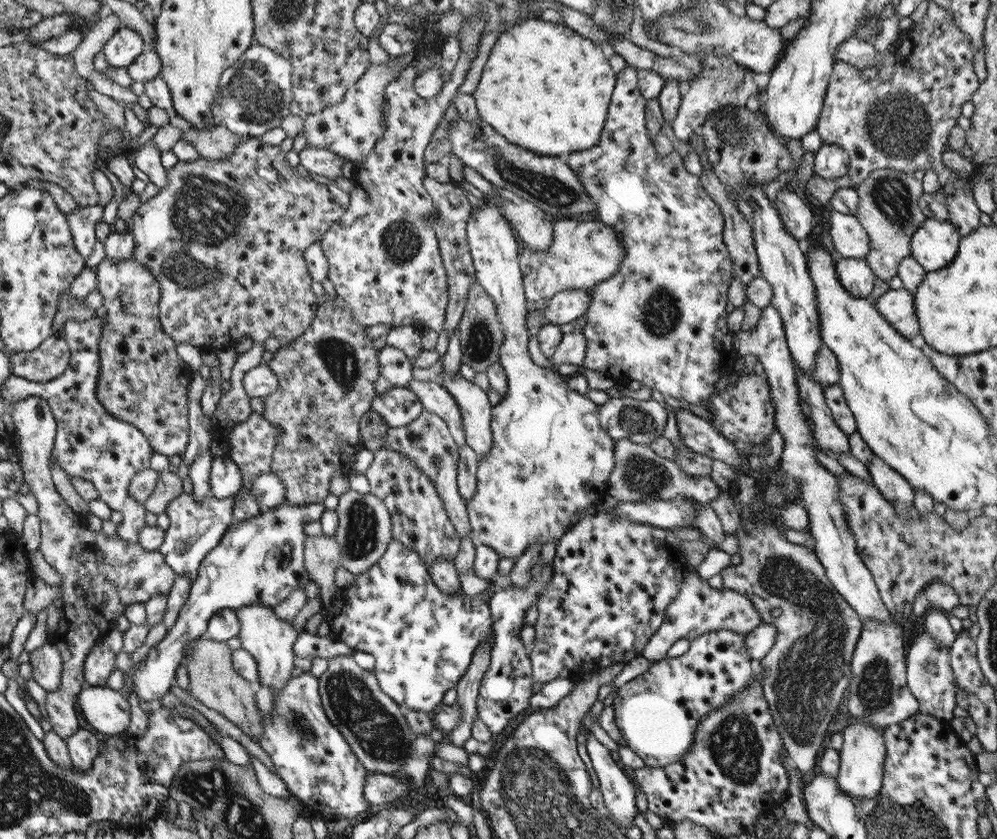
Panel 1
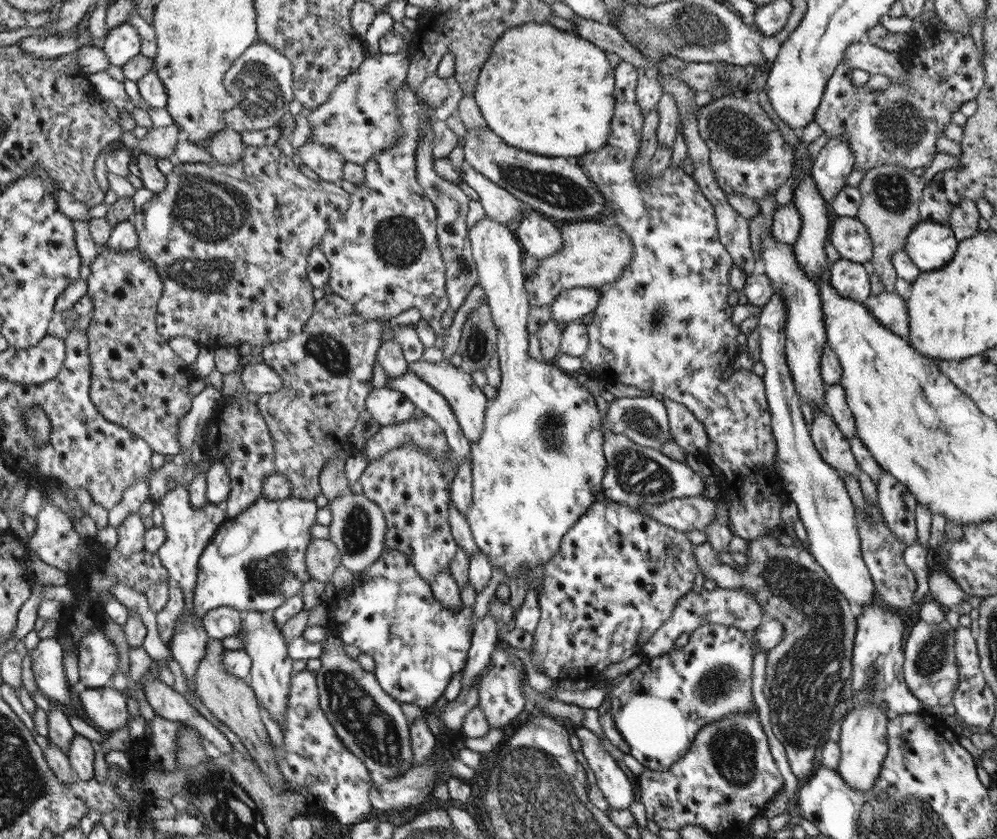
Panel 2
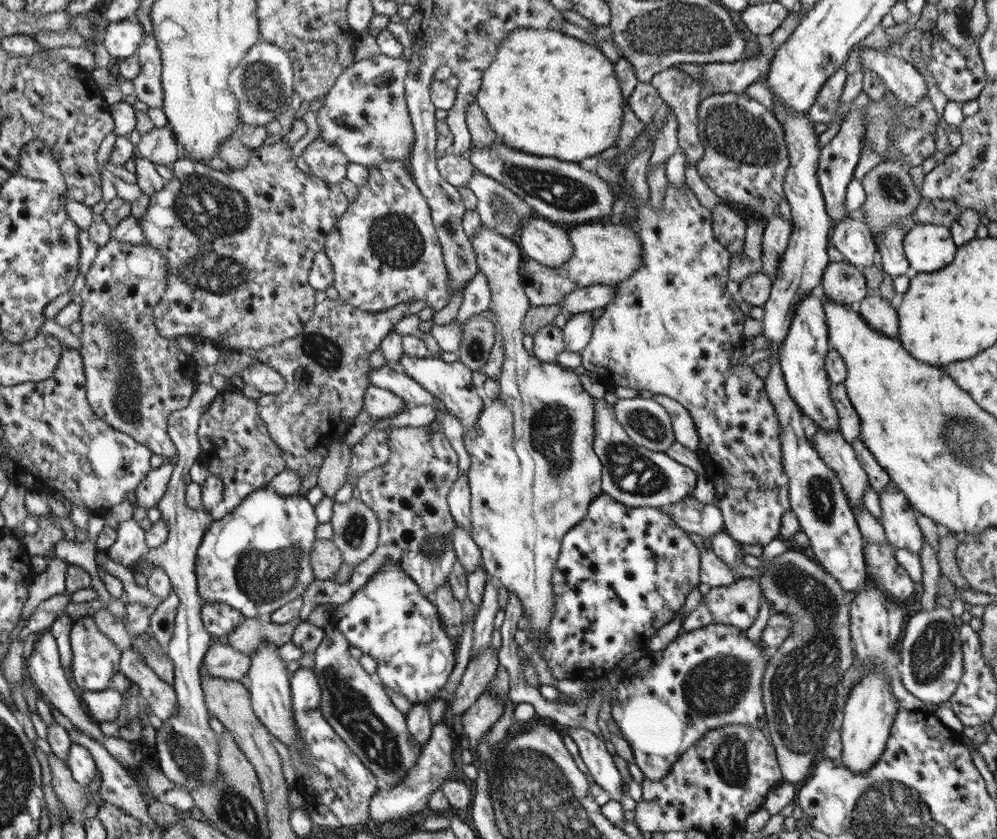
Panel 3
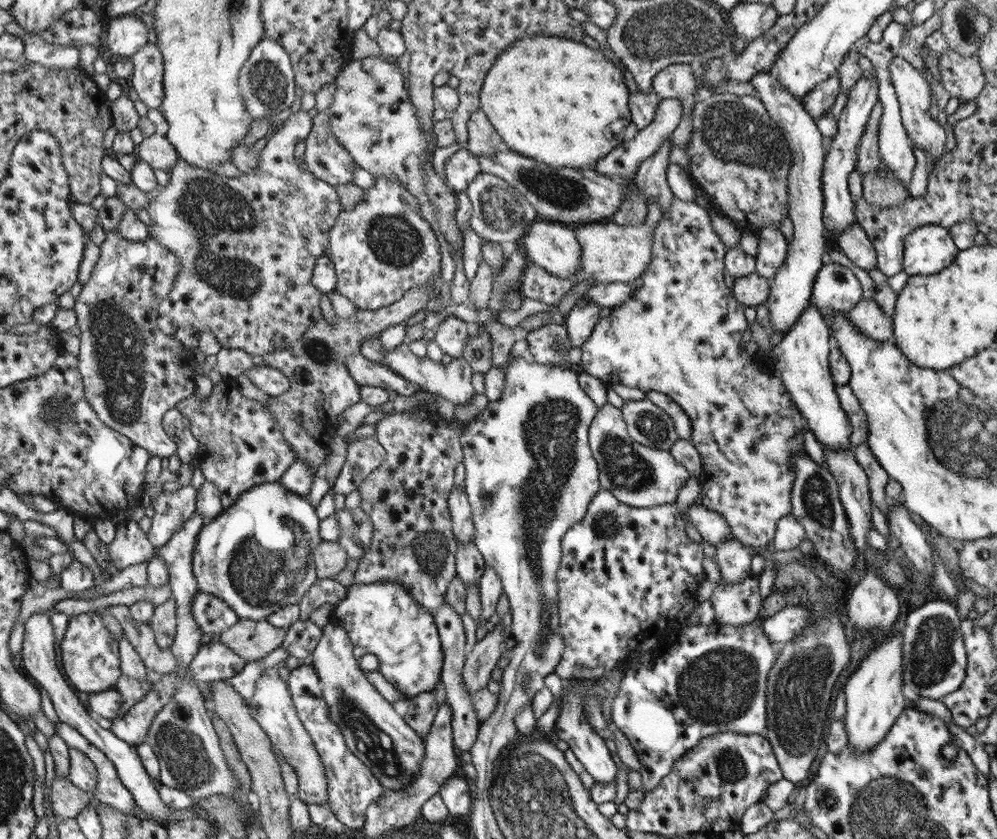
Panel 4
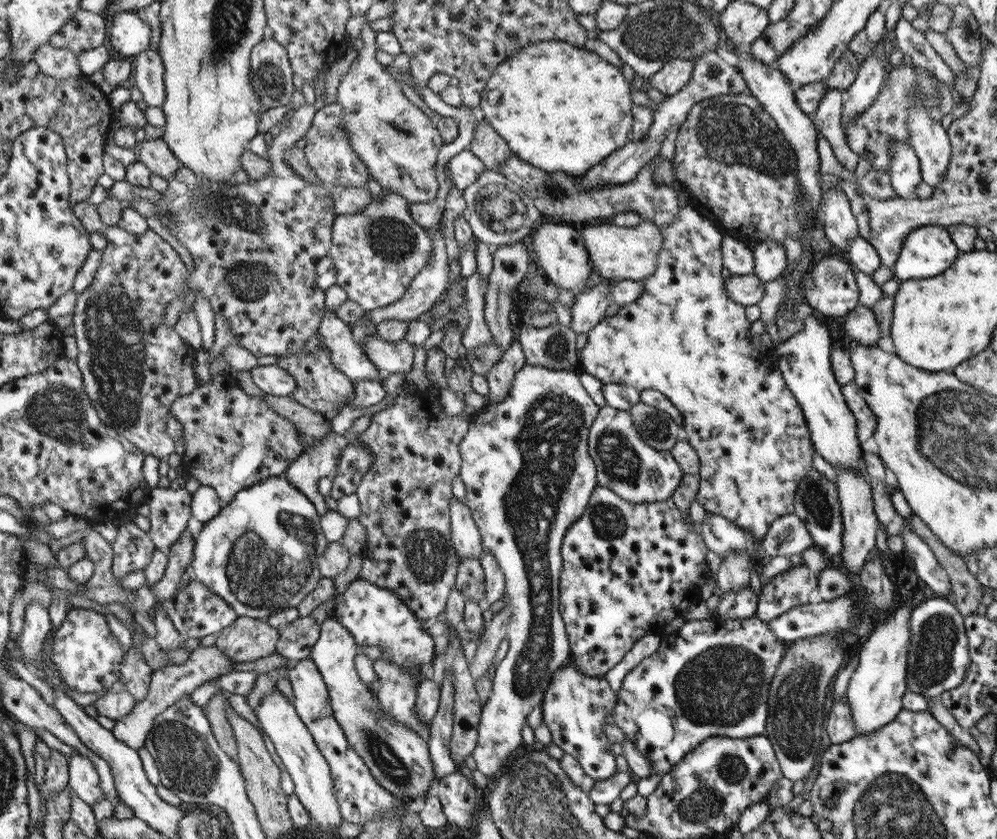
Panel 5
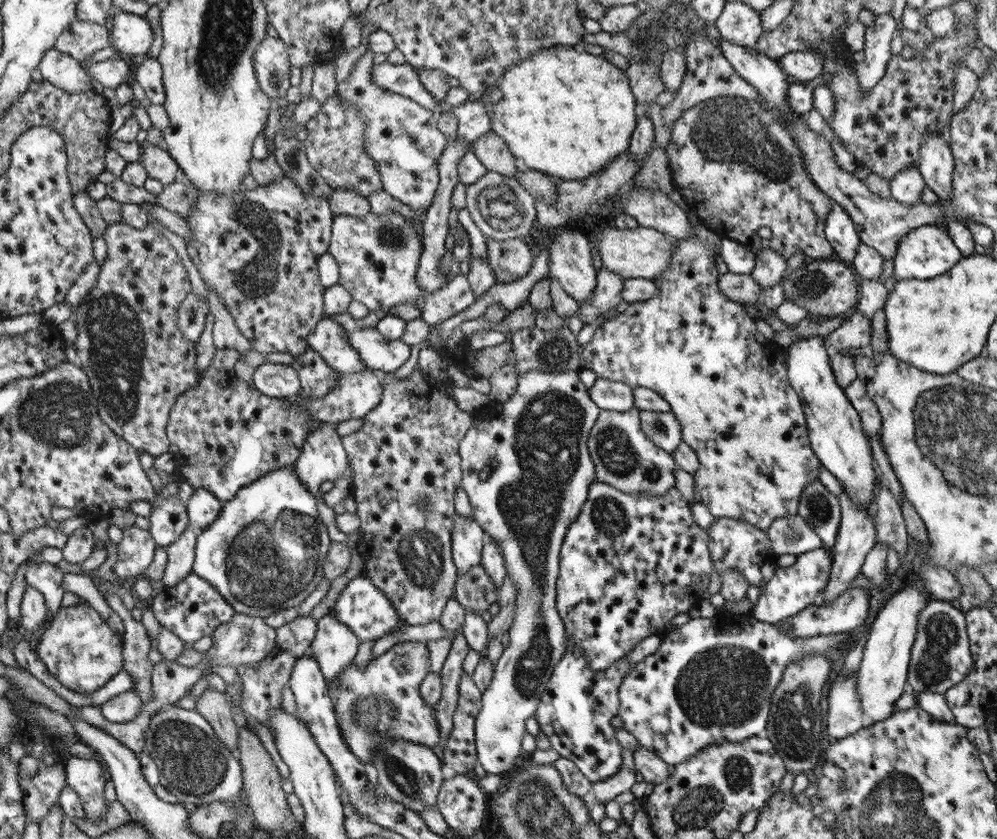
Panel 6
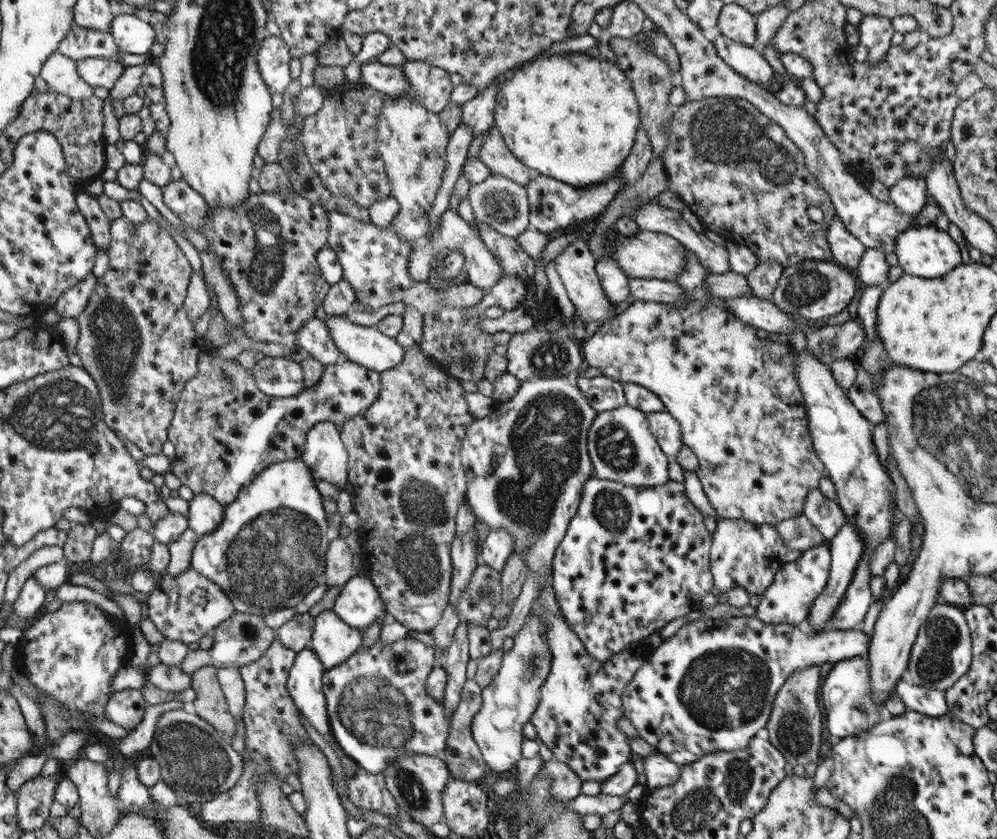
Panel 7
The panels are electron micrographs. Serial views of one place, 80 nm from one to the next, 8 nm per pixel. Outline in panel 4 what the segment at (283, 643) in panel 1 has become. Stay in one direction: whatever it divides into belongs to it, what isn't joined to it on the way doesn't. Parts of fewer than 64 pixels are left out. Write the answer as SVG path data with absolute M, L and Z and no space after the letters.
M271 667L264 671L264 674L256 681L256 689L252 700L248 702L251 709L251 715L255 717L259 724L267 731L267 735L274 741L276 748L280 750L281 755L286 762L294 768L298 778L299 800L302 800L307 806L316 804L327 806L330 789L327 785L326 765L315 747L315 741L312 740L311 733L299 719L298 709L295 707L291 691L278 677L277 668Z

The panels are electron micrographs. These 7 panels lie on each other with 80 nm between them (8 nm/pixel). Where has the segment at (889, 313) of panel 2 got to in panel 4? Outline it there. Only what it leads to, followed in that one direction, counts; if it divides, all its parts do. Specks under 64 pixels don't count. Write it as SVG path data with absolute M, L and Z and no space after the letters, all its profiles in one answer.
M874 298L860 299L847 316L860 334L868 336L868 339L887 341L894 336L893 317L886 317Z

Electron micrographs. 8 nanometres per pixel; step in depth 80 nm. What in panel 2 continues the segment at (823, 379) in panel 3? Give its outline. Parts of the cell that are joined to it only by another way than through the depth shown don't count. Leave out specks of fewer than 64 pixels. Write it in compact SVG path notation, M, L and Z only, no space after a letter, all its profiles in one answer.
M770 229L770 235L764 237L762 239L761 244L761 255L760 257L764 259L764 262L766 262L765 266L765 275L768 276L768 278L773 282L774 287L778 292L783 296L783 299L785 300L785 307L786 307L786 359L788 360L788 368L790 369L790 375L792 375L792 381L794 381L794 389L796 389L796 393L800 395L801 400L808 401L808 404L812 406L812 404L815 404L818 408L824 408L825 409L825 398L824 398L824 390L826 388L826 385L824 384L824 380L822 380L822 376L820 376L821 372L821 360L822 353L824 353L824 348L827 346L826 342L826 328L824 326L824 314L823 314L823 308L821 307L821 296L819 293L819 285L814 280L810 280L805 274L804 271L801 269L801 266L797 263L797 260L795 259L795 254L793 253L793 248L791 247L792 244L786 244L785 242L779 242L779 240L775 240L773 236L771 236L771 229Z

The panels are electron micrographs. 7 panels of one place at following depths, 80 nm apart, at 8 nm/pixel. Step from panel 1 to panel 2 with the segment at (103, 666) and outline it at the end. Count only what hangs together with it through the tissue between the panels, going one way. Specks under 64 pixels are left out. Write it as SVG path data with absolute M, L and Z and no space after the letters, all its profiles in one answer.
M92 629L83 636L77 648L79 681L87 688L106 686L118 670L118 652L101 629Z

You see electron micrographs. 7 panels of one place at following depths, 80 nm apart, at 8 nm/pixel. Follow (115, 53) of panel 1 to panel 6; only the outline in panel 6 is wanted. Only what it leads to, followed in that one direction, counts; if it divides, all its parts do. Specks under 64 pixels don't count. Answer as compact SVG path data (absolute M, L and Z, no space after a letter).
M122 10L112 20L110 38L116 50L131 56L146 54L154 42L152 28L146 19Z

